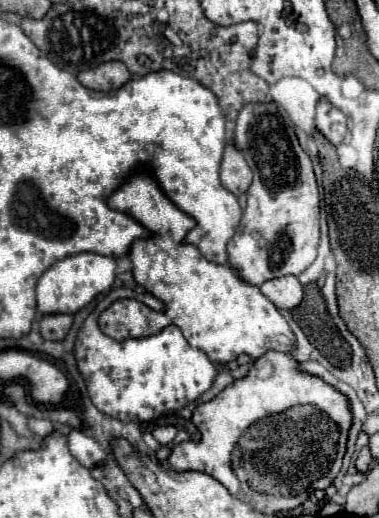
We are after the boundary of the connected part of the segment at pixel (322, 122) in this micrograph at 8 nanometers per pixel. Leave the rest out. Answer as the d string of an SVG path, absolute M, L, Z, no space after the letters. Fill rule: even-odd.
M321 98L317 102L317 116L315 116L315 122L317 122L317 130L333 144L341 144L343 138L345 138L345 132L347 132L347 116L337 110L333 104L329 104L325 98Z

